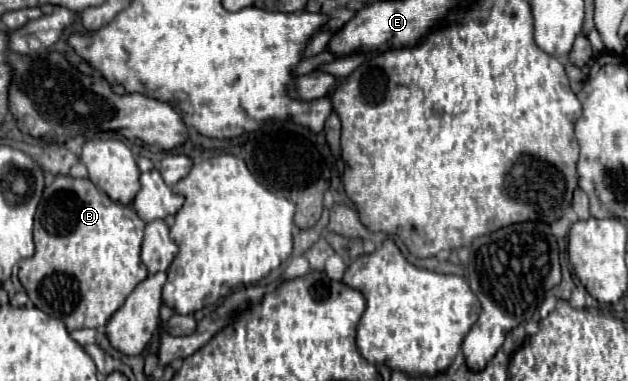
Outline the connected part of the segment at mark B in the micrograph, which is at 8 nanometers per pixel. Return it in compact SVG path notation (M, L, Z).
M58 175L52 185L42 193L36 217L34 217L34 243L36 253L20 261L18 279L26 289L30 301L46 311L50 317L64 321L66 329L100 327L106 325L116 309L120 309L132 289L148 277L146 267L140 261L140 245L146 223L134 209L112 203L102 195L90 179L74 179L70 175Z

